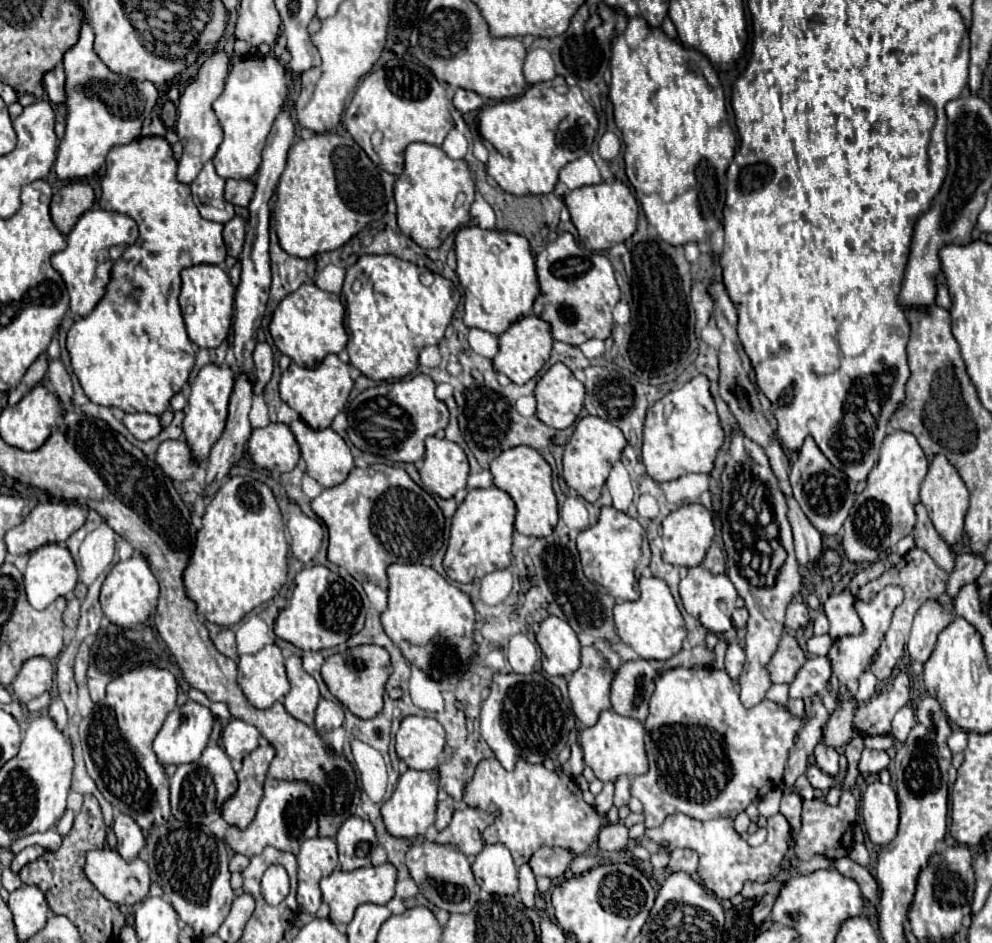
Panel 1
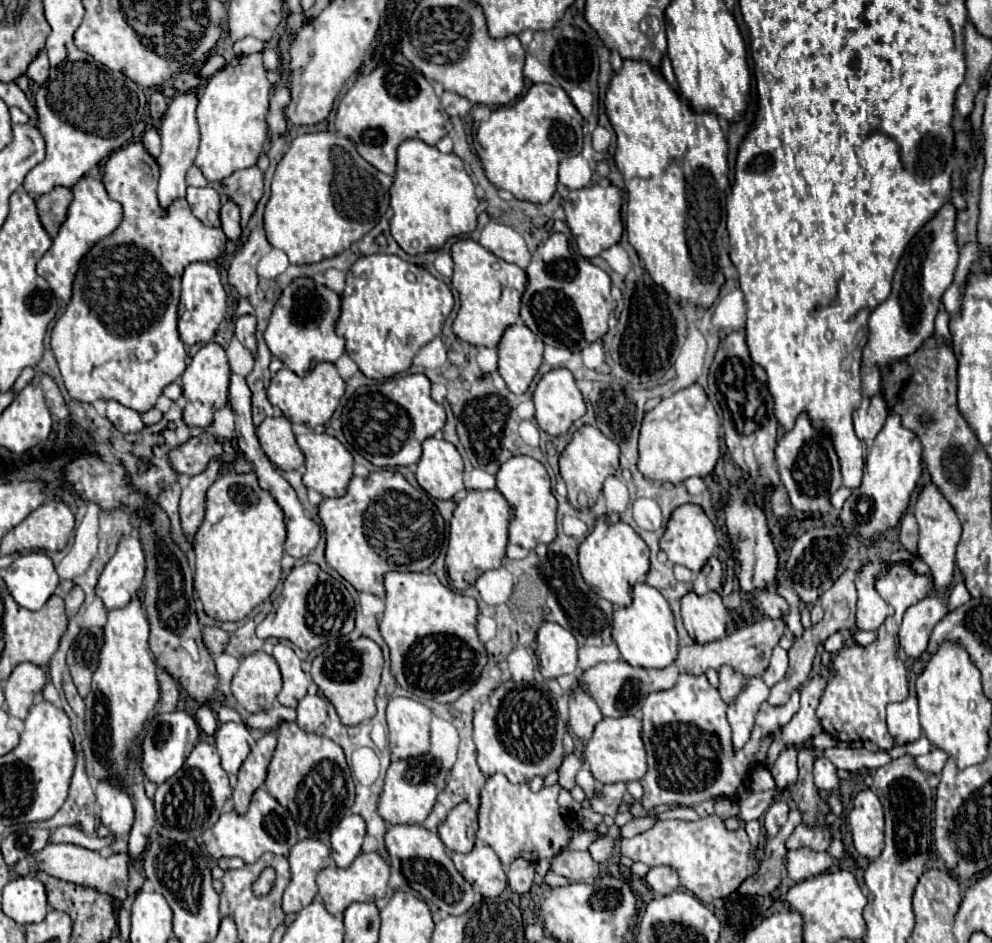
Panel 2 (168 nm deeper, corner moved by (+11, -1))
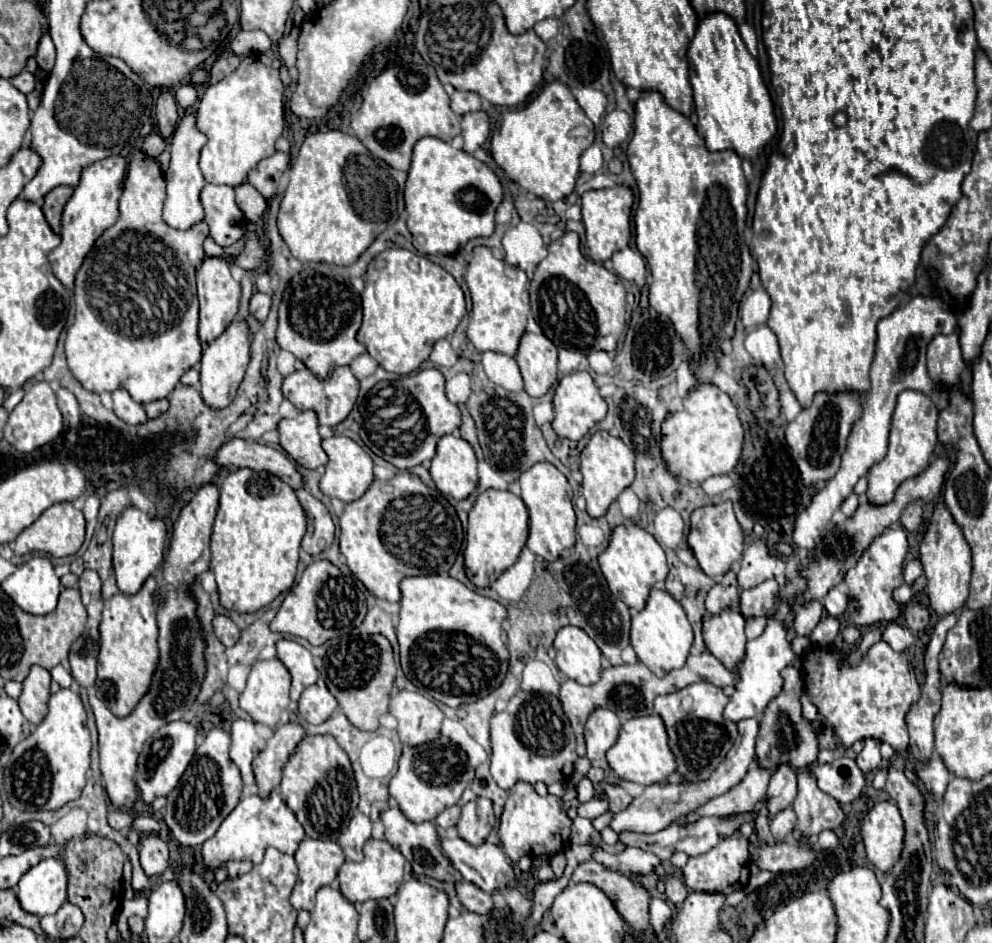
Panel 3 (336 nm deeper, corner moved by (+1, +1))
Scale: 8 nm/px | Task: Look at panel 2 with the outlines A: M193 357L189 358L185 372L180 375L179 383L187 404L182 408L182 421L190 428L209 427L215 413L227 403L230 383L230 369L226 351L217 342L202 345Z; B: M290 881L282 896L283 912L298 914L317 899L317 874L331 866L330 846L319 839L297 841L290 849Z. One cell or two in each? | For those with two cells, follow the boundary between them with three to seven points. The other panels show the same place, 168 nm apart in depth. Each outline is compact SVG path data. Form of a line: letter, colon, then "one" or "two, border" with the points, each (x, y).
A: one
B: one

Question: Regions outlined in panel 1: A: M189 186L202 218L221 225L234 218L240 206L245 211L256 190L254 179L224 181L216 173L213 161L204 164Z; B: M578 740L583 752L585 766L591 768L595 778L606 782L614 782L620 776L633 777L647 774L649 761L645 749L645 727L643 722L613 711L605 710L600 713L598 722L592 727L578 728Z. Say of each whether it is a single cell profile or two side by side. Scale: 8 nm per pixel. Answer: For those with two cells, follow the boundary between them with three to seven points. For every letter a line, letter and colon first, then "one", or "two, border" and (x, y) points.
A: two, border (225, 181), (223, 196), (237, 208)
B: one

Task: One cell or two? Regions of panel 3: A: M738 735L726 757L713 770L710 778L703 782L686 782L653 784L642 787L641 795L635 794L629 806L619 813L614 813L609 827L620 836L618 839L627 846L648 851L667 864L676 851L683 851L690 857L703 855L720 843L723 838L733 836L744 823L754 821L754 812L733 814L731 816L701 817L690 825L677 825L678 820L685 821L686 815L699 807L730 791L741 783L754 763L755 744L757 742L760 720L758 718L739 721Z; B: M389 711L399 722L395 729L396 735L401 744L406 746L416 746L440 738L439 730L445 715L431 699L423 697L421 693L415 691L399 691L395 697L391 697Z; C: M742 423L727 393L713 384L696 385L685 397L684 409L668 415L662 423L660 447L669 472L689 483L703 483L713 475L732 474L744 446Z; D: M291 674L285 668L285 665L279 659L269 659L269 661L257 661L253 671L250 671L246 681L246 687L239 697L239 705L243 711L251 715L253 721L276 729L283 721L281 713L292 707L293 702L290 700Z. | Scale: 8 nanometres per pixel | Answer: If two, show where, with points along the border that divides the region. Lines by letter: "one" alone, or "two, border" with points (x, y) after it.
A: two, border (676, 824), (672, 823), (661, 830), (651, 833), (624, 831), (619, 834)
B: one
C: one
D: one

